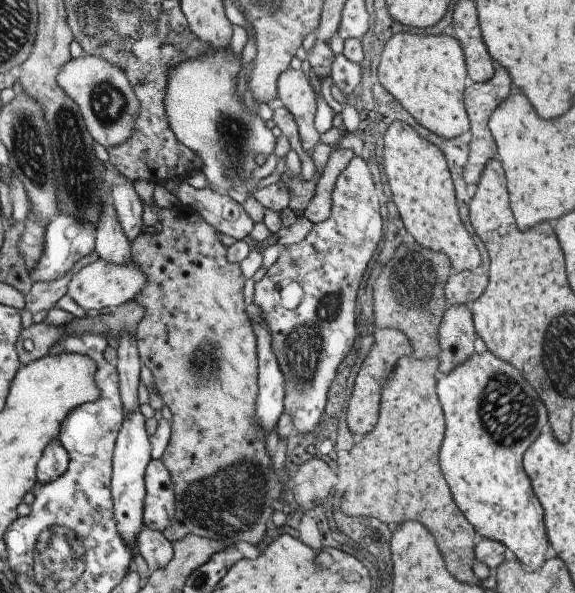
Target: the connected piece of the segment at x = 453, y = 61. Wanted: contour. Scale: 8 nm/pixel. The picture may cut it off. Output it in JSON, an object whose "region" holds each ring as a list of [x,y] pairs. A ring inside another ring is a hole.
{"region":[[[395,33],[387,38],[374,79],[415,123],[435,136],[453,139],[470,126],[464,108],[465,75],[463,52],[454,37]]]}

